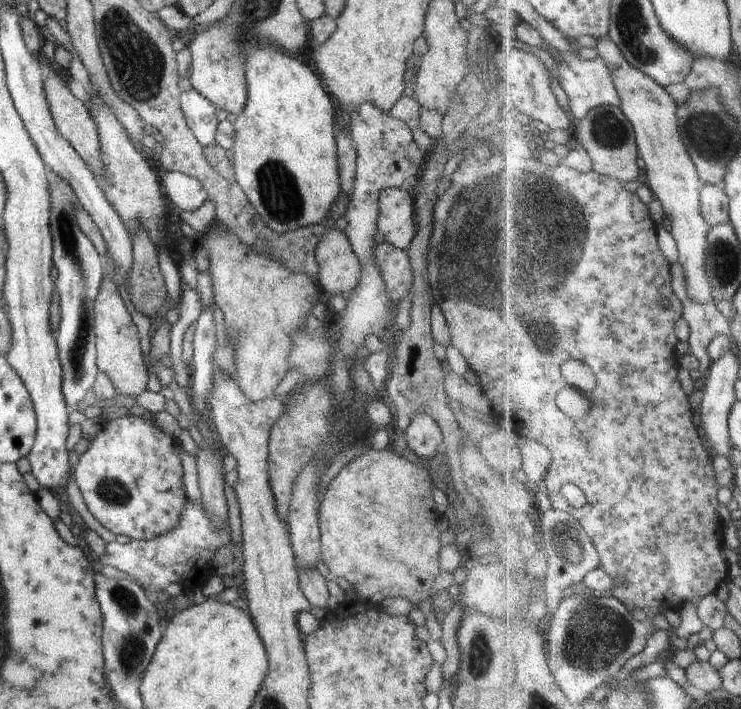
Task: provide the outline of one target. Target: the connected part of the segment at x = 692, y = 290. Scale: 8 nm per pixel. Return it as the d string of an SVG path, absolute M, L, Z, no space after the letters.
M610 36L601 39L597 50L599 56L609 62L623 98L621 107L635 126L641 156L647 162L648 187L654 198L661 201L666 216L673 222L672 234L678 244L678 260L685 271L689 295L700 303L714 301L713 286L707 271L708 235L712 226L703 215L701 201L705 182L683 139L679 127L679 104L664 85L631 65Z

